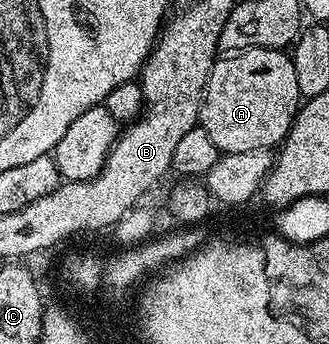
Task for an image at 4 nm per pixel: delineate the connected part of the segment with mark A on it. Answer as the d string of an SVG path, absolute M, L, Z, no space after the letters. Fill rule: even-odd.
M242 50L217 57L215 64L212 65L212 71L206 80L204 99L200 105L199 125L203 126L206 136L214 140L221 154L272 150L283 143L301 105L298 79L294 76L294 64L284 50Z

